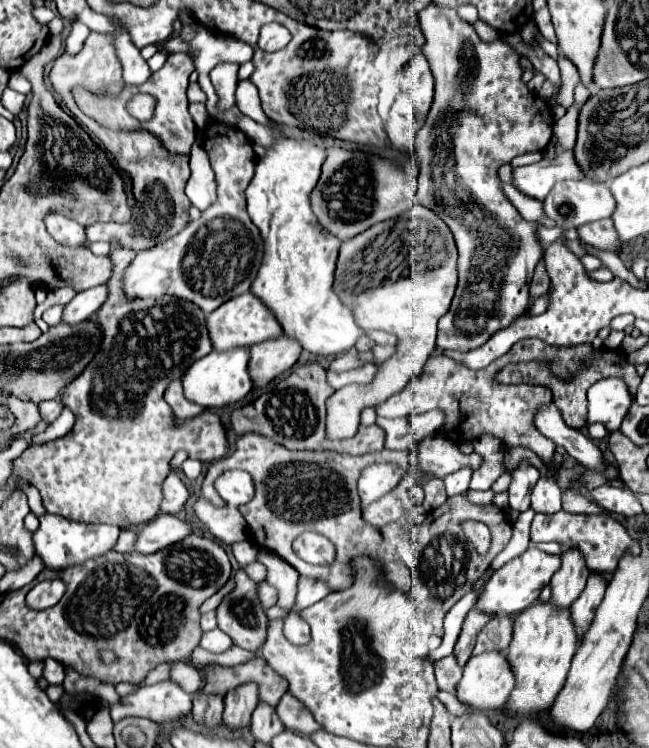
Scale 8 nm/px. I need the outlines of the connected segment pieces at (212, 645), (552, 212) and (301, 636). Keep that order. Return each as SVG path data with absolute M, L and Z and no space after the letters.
M214 628L214 630L202 634L200 646L208 646L210 652L226 652L232 646L232 640L226 634L222 634L218 628Z
M586 180L586 182L570 182L570 184L556 184L550 194L544 198L544 212L550 220L554 220L556 226L552 228L538 228L538 238L544 246L550 246L554 240L558 240L566 230L580 228L584 224L612 218L616 210L616 200L610 192L610 188L602 182Z
M290 612L284 622L284 636L292 644L306 644L310 640L310 626L302 620L300 614Z

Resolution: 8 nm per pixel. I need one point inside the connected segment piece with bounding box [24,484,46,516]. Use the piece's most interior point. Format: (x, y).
(36, 506)

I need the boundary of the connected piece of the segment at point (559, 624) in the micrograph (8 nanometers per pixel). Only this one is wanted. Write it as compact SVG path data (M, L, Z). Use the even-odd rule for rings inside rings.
M536 602L530 608L522 610L516 618L514 618L514 638L508 646L508 656L510 656L510 664L514 664L514 676L516 676L516 688L510 694L508 700L508 708L516 714L534 714L538 710L544 710L548 706L552 706L556 694L560 692L568 670L570 670L570 660L578 648L578 632L570 614L570 608L560 606L556 608L554 604L548 602Z

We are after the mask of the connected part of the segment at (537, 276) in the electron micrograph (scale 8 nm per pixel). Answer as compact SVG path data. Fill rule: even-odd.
M540 262L536 266L536 272L534 272L534 278L532 278L532 284L530 284L530 300L536 300L542 294L546 294L548 292L548 286L550 286L550 278L546 276L544 262Z

